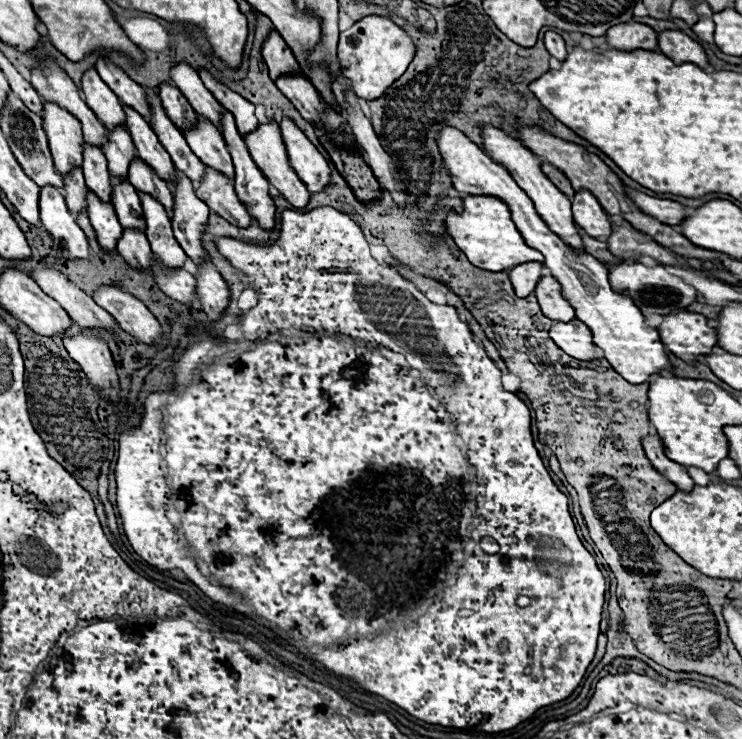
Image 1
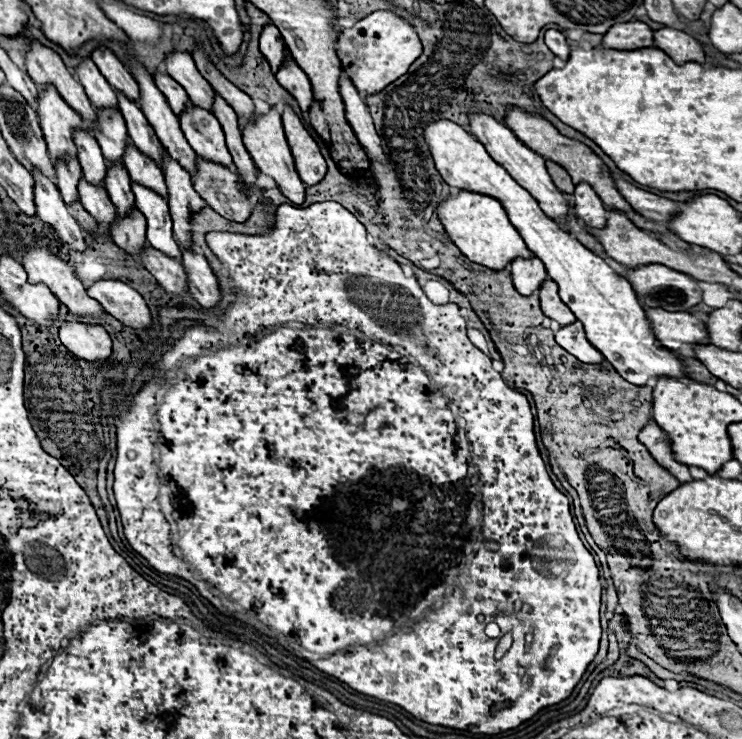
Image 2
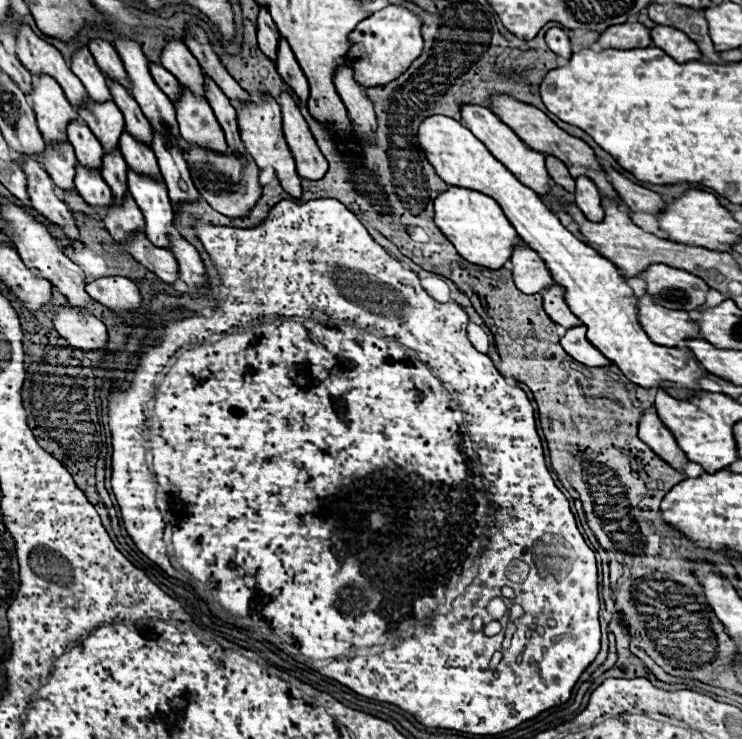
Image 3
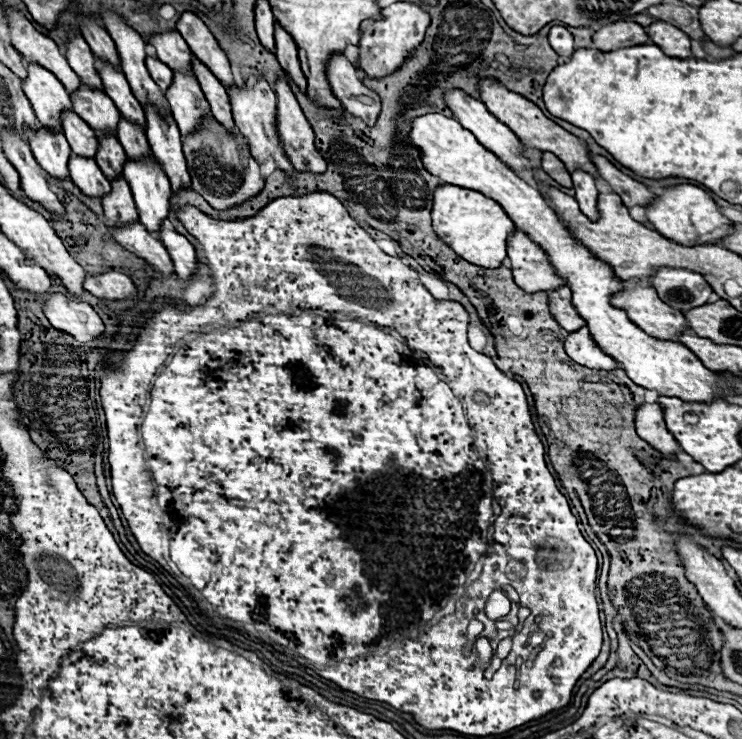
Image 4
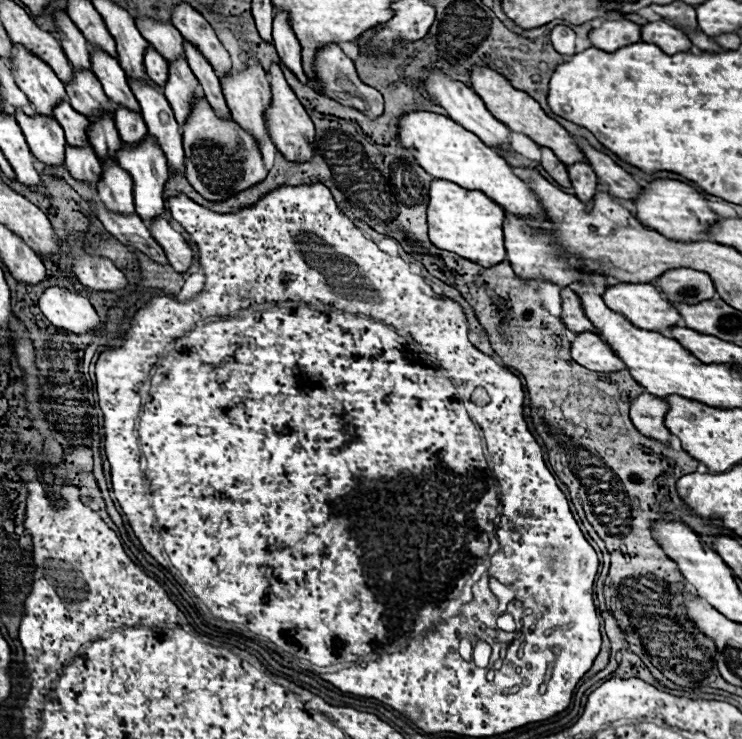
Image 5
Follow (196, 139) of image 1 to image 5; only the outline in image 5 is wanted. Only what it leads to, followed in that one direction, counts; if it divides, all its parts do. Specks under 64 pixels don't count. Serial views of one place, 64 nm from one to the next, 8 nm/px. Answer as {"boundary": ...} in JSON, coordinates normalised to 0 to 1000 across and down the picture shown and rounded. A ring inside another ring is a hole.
{"boundary":[[[248,78],[232,81],[226,95],[226,108],[221,114],[221,127],[235,149],[240,168],[248,168],[248,162],[253,160],[253,152],[259,143],[259,127],[264,116],[267,116],[267,108],[253,92],[253,84]]]}

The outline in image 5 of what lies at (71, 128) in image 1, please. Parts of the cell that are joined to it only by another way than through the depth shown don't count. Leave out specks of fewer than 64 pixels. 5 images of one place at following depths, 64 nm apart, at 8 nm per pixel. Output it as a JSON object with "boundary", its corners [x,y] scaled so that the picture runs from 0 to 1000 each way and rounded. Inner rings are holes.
{"boundary":[[[19,60],[16,62],[16,78],[8,81],[24,119],[38,130],[38,135],[46,141],[49,152],[51,154],[62,154],[62,157],[70,157],[70,146],[81,138],[81,135],[89,135],[89,122],[86,122],[86,114],[84,108],[70,97],[70,92],[65,92],[65,87],[59,87],[59,81],[54,81],[49,73],[38,70],[32,62],[27,60]]]}

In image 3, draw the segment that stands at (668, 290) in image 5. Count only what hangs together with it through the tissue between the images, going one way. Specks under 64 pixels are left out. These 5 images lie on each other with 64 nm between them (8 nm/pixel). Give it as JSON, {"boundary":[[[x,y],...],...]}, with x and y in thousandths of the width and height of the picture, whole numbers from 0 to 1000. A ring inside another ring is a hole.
{"boundary":[[[895,357],[876,360],[860,376],[873,382],[871,395],[879,398],[884,409],[906,419],[938,419],[951,409],[951,398],[957,392],[941,373]]]}

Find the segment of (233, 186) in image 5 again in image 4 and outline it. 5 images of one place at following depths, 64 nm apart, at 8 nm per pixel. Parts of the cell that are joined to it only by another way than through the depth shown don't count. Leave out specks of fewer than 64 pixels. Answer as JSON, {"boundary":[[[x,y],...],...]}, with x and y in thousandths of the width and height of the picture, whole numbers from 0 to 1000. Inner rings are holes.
{"boundary":[[[283,152],[272,160],[267,173],[248,187],[248,211],[259,241],[259,254],[294,284],[323,276],[345,265],[350,254],[356,254],[350,222],[340,214],[334,189],[323,179],[307,179],[288,162]]]}

